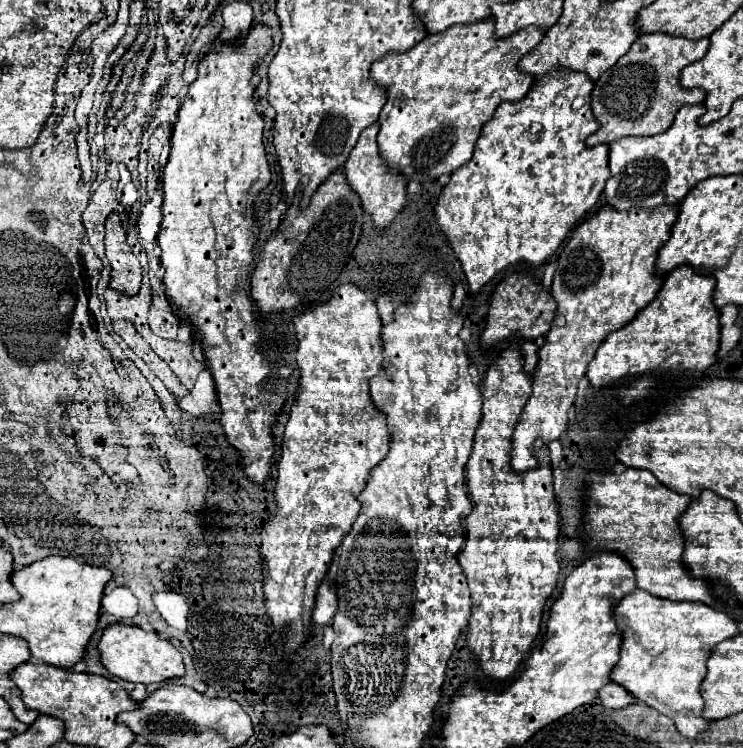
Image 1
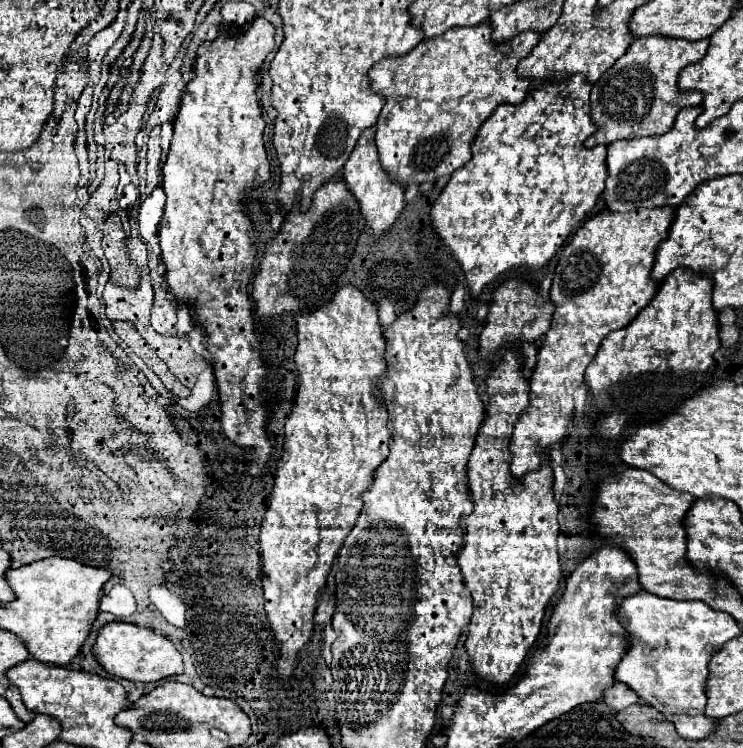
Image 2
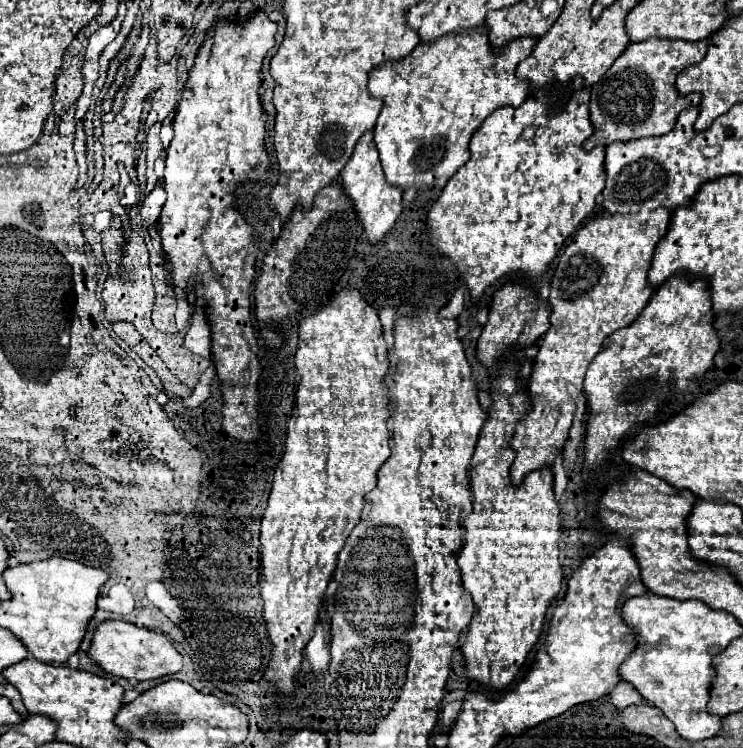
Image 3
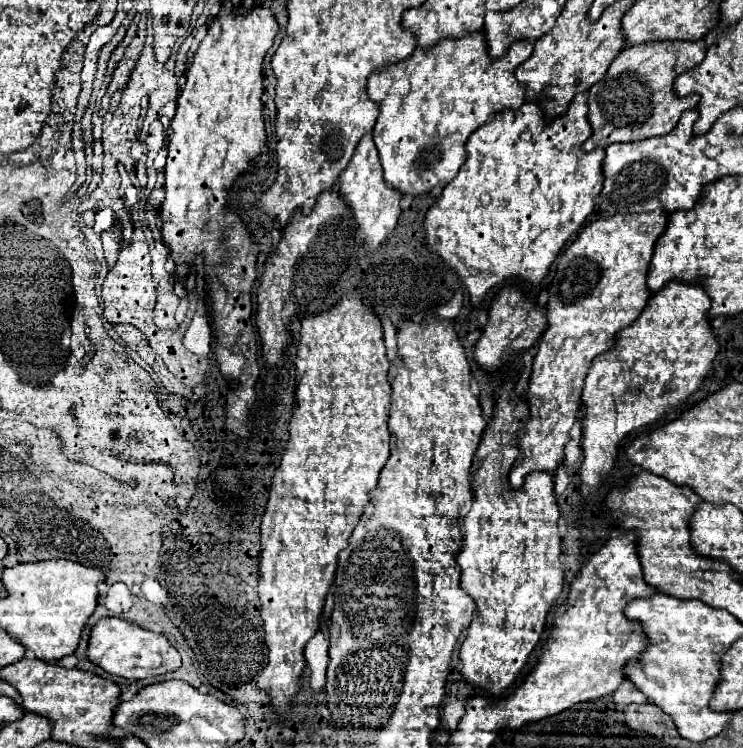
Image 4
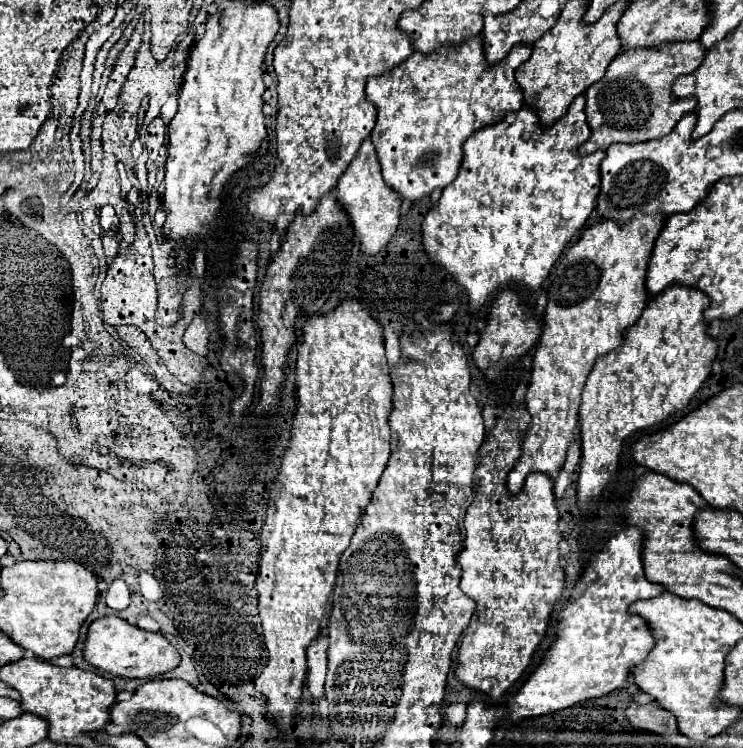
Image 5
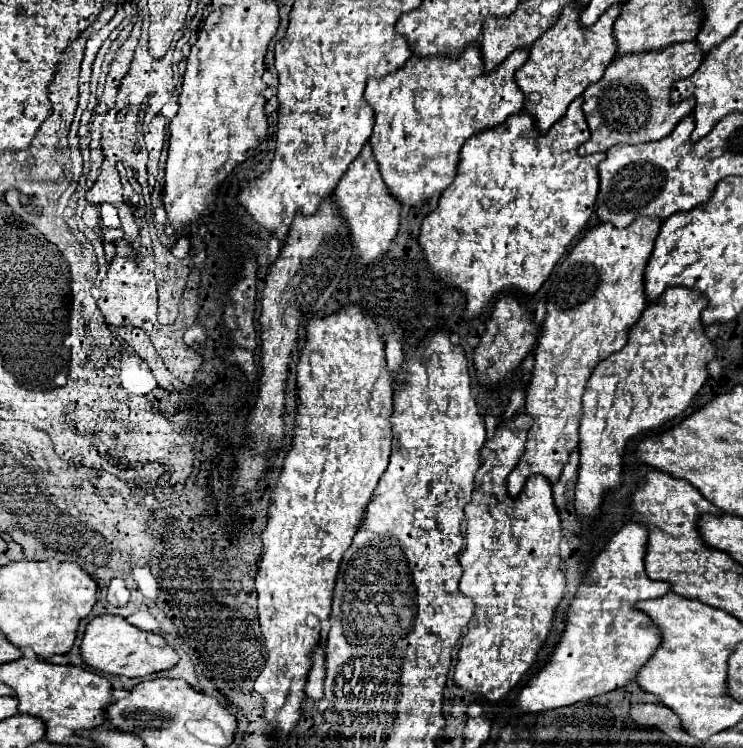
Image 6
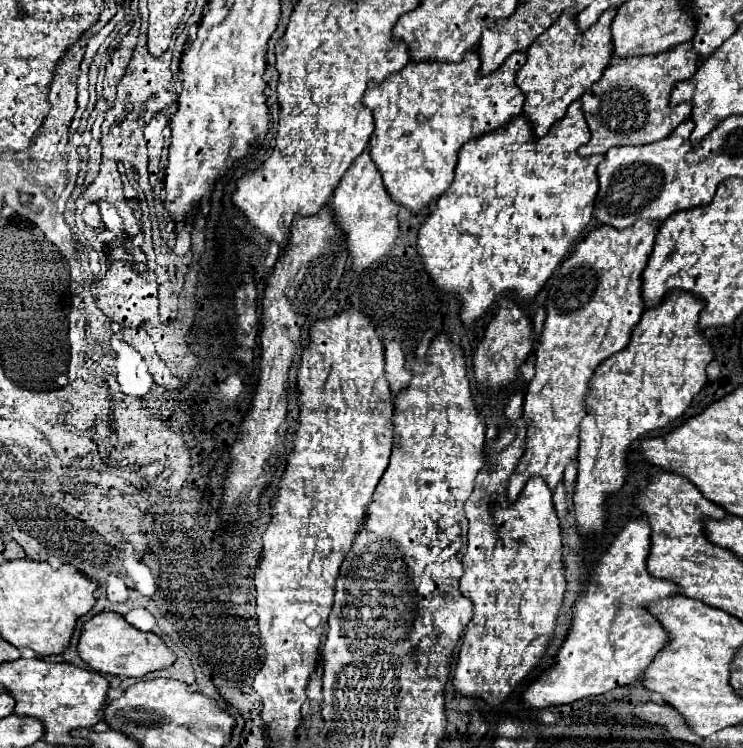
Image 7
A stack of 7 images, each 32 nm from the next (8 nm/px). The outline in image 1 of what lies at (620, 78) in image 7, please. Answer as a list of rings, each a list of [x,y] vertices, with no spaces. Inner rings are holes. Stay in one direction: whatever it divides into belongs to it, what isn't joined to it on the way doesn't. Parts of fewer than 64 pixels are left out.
[[[664,32],[658,34],[642,34],[630,48],[630,52],[620,58],[610,70],[606,70],[594,84],[592,90],[592,112],[596,116],[596,120],[600,122],[600,128],[586,138],[588,146],[596,146],[596,144],[610,144],[616,138],[622,136],[654,136],[660,134],[664,130],[668,130],[674,122],[676,112],[686,106],[686,104],[700,104],[706,96],[706,92],[702,88],[682,88],[680,86],[680,70],[692,62],[698,62],[706,50],[708,50],[710,40],[708,38],[700,38],[700,40],[688,40],[688,38],[676,38]]]

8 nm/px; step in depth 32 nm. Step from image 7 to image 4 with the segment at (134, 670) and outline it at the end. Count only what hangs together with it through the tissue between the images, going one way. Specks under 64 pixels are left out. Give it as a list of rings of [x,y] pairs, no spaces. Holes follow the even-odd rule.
[[[102,618],[92,628],[86,654],[88,654],[90,662],[100,666],[104,672],[108,672],[112,676],[122,676],[132,682],[144,680],[144,678],[156,678],[160,674],[174,672],[180,668],[180,654],[168,642],[168,638],[164,634],[144,630],[122,618]]]

